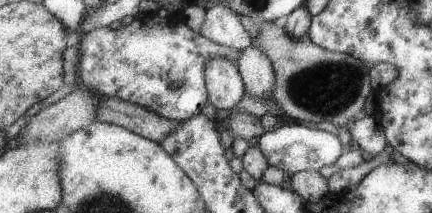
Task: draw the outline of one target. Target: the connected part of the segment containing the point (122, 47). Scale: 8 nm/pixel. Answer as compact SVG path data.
M142 16L128 26L102 27L87 33L79 48L82 56L78 79L84 87L100 96L118 97L155 110L164 117L184 122L199 115L204 106L210 104L207 64L216 57L228 57L238 62L244 52L217 44L215 40L194 32L186 22L168 25L166 21L151 20Z

